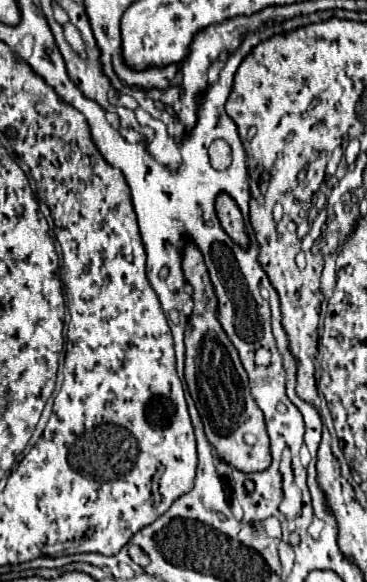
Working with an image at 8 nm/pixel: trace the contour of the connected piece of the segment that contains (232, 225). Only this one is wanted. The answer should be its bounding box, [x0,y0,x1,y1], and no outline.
[217,195,249,249]

